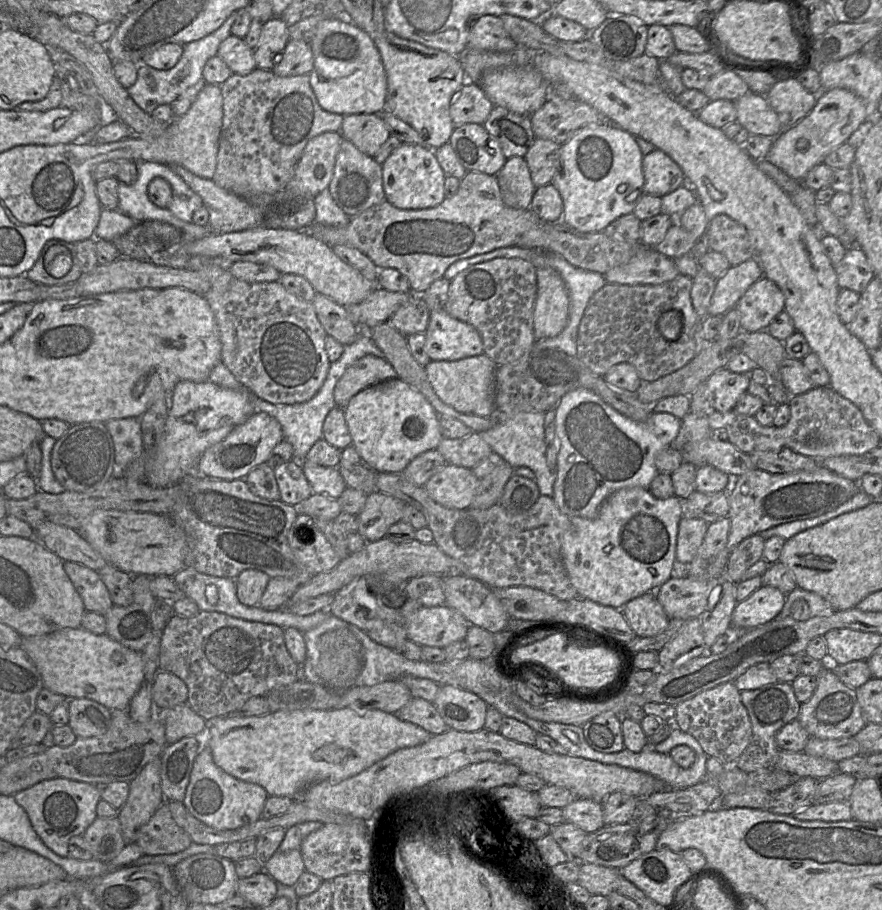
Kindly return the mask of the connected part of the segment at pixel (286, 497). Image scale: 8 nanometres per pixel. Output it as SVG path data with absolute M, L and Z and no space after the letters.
M289 461L273 468L280 493L280 501L297 507L313 492L305 478L303 469L295 461Z

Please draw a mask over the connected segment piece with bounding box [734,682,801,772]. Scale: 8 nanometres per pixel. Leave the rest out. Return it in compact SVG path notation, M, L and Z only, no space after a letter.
M776 682L754 690L742 690L740 691L740 698L749 715L752 737L734 765L745 772L775 767L777 755L780 751L775 741L775 735L784 725L797 719L801 706L791 683Z

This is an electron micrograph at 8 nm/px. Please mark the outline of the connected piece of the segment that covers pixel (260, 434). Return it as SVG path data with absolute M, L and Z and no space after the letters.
M254 412L224 440L205 450L200 458L197 473L221 480L245 479L251 470L267 463L272 450L282 440L283 432L279 422L265 412Z

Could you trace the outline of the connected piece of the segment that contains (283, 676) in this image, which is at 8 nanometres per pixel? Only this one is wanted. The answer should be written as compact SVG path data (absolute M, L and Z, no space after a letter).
M200 611L190 618L176 614L170 617L162 630L159 670L171 672L185 682L188 688L186 703L205 721L228 716L239 710L250 698L265 696L274 688L303 678L302 668L286 648L283 628L209 611Z

